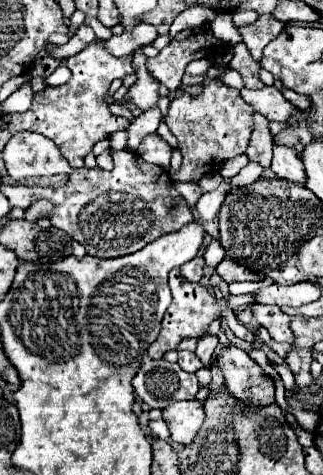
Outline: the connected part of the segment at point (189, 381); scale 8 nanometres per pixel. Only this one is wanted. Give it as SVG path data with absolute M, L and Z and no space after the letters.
M145 357L139 373L133 377L135 393L151 407L165 409L181 399L195 399L199 391L197 377L185 373L177 363Z

